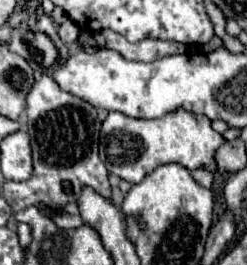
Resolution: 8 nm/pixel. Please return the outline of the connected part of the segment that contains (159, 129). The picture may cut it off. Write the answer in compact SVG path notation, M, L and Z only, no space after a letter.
M184 108L168 112L156 120L138 120L128 118L120 112L110 112L100 130L100 158L108 172L120 176L130 184L138 184L156 166L166 162L182 164L190 172L202 166L206 168L214 162L214 154L222 142L226 140L222 134L212 130L210 118L204 114L192 114Z

